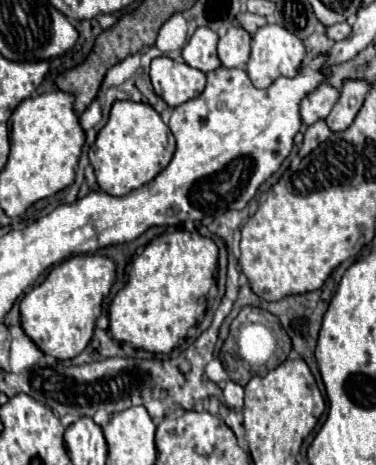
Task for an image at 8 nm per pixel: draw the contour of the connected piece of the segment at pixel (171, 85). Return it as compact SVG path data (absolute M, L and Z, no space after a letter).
M168 56L152 60L150 80L152 80L154 92L170 108L176 108L188 100L198 98L206 86L204 72L200 72L188 64L176 64Z

